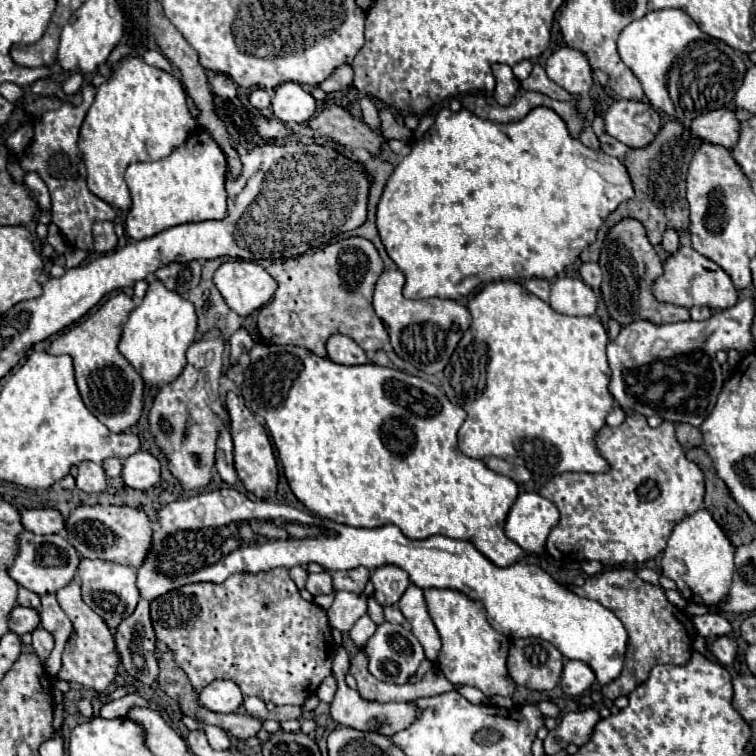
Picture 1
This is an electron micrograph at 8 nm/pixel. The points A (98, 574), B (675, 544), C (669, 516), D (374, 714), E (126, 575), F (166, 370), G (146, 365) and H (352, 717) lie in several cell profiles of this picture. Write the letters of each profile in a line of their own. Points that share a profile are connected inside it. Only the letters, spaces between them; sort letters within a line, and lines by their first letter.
A E
B
C
D H
F G

